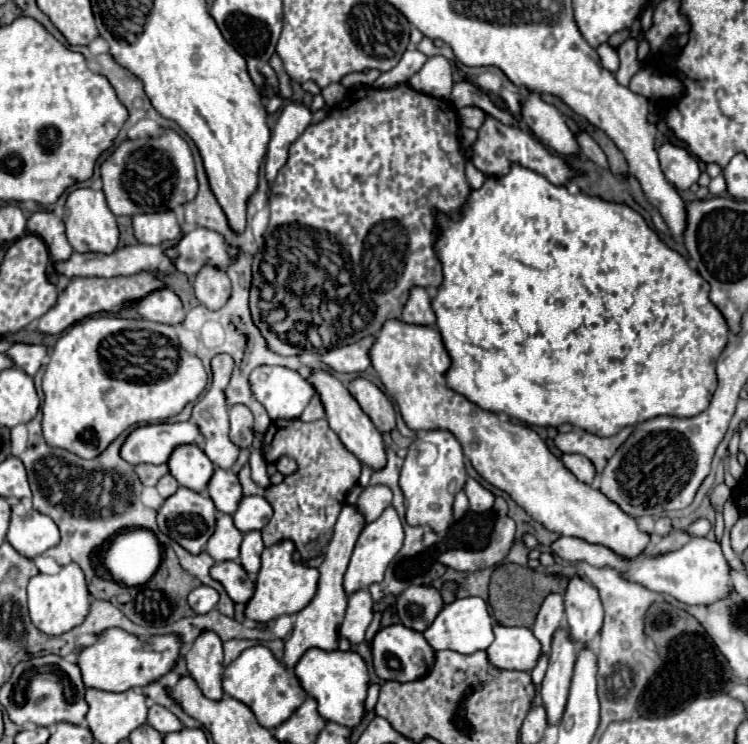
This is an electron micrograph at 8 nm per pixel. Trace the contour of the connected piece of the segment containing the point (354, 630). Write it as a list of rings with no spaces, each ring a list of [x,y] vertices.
[[[359,590],[349,596],[347,602],[347,616],[341,624],[341,636],[347,638],[351,644],[361,644],[365,640],[365,632],[373,620],[373,600],[371,594]]]

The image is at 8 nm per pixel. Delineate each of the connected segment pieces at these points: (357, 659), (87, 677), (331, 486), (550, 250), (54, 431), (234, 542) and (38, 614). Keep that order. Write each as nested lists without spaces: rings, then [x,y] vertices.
[[[319,648],[307,650],[295,666],[295,674],[301,680],[301,686],[307,694],[311,694],[319,704],[319,714],[327,722],[335,722],[339,726],[355,728],[361,724],[365,714],[365,698],[369,686],[369,672],[363,658],[349,650],[349,652],[325,652]]]
[[[111,628],[105,630],[93,646],[79,652],[79,668],[83,672],[83,682],[87,688],[125,692],[129,688],[147,686],[155,682],[159,676],[167,674],[171,668],[175,668],[179,654],[181,654],[179,634],[153,636],[151,642],[143,642],[135,634]]]
[[[275,420],[263,436],[261,450],[267,462],[277,462],[281,456],[289,456],[299,466],[297,474],[285,478],[281,486],[267,490],[267,498],[275,508],[275,514],[263,528],[265,546],[273,546],[279,540],[293,540],[299,546],[301,542],[309,542],[317,530],[325,530],[321,544],[327,544],[339,516],[337,504],[343,504],[345,494],[357,484],[361,462],[337,440],[337,434],[329,428],[327,420]]]
[[[513,164],[507,174],[487,176],[479,190],[471,190],[463,214],[449,218],[447,214],[435,212],[435,254],[443,268],[443,282],[437,288],[437,296],[431,298],[431,308],[437,316],[437,328],[451,358],[451,366],[445,372],[445,384],[467,396],[479,408],[505,414],[529,426],[549,428],[573,424],[595,436],[609,438],[625,426],[635,426],[657,416],[691,418],[709,406],[713,390],[717,388],[715,362],[729,342],[725,318],[713,302],[709,302],[709,284],[699,276],[699,272],[691,270],[681,254],[665,246],[647,226],[643,216],[629,206],[611,204],[587,194],[569,194],[565,186],[553,186],[541,174]]]
[[[91,316],[89,320],[83,320],[83,322],[77,322],[73,324],[55,344],[53,348],[53,354],[51,354],[51,360],[45,368],[45,374],[43,374],[43,394],[45,394],[45,400],[43,400],[43,420],[41,420],[41,428],[43,428],[43,438],[45,442],[49,442],[49,446],[57,446],[57,448],[63,448],[63,450],[69,450],[81,458],[97,458],[97,454],[101,454],[121,432],[125,432],[129,426],[133,424],[155,424],[155,422],[165,422],[167,418],[171,416],[177,416],[187,404],[193,404],[201,392],[205,390],[207,386],[207,372],[201,364],[201,360],[197,356],[191,356],[187,354],[181,346],[179,346],[179,340],[177,340],[177,334],[175,334],[175,328],[169,326],[169,324],[159,324],[159,322],[149,322],[149,320],[123,320],[123,318],[115,318],[115,316]]]
[[[219,512],[217,514],[217,528],[215,534],[209,538],[205,552],[215,562],[227,562],[239,558],[239,546],[241,546],[243,534],[235,528],[233,518],[229,514]]]
[[[77,564],[63,566],[57,574],[37,574],[29,580],[27,586],[27,600],[29,600],[29,616],[31,622],[49,636],[59,636],[69,632],[71,628],[79,626],[87,612],[89,612],[89,590],[83,570]]]

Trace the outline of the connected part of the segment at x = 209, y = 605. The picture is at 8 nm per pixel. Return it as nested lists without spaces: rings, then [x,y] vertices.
[[[199,586],[189,594],[189,606],[197,614],[207,614],[217,606],[217,602],[219,602],[219,592],[211,586]]]

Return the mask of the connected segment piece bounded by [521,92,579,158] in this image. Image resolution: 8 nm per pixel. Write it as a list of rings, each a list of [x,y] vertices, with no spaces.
[[[531,92],[531,94],[527,94],[521,114],[523,114],[523,122],[529,126],[529,130],[539,140],[547,142],[549,148],[553,148],[561,156],[569,156],[569,158],[577,156],[577,152],[579,152],[577,138],[567,128],[565,118],[561,116],[561,112],[555,106],[543,102],[539,98],[539,94]]]

